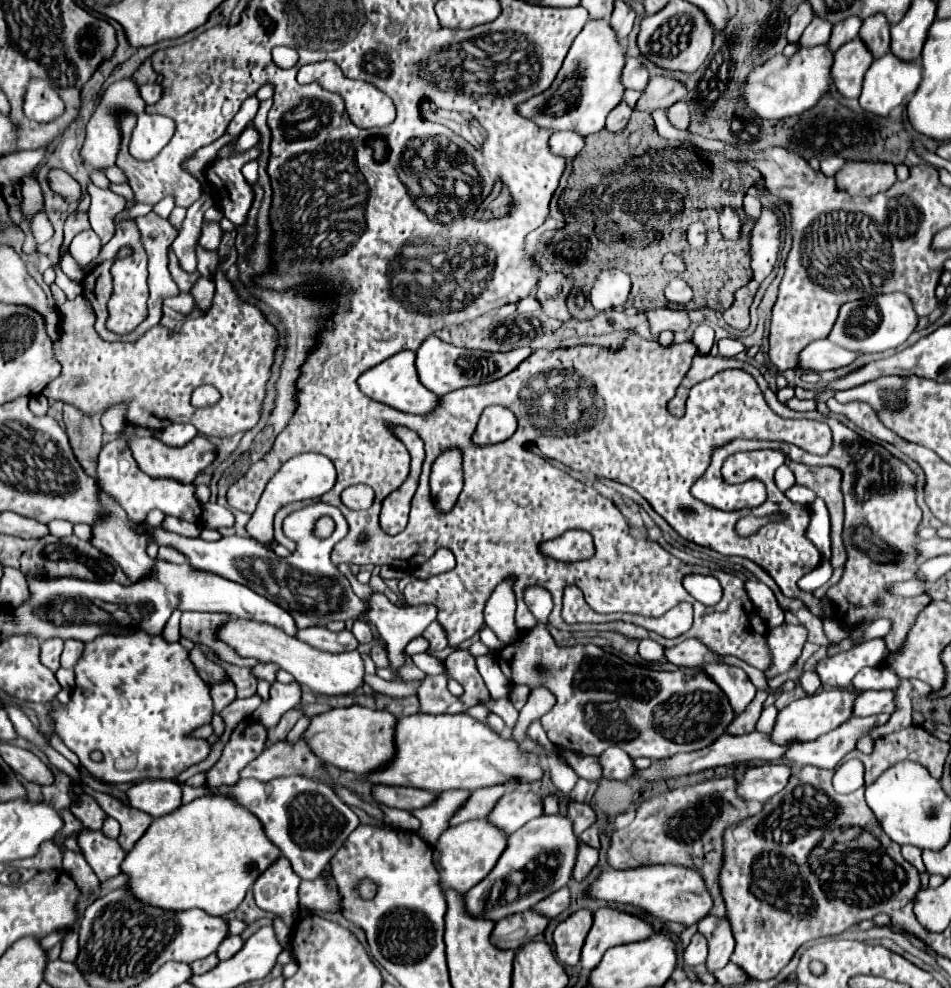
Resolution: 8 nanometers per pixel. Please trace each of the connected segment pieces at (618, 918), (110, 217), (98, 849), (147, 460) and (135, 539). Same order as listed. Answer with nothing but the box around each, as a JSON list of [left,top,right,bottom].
[[580,908,652,972],[88,182,126,244],[78,830,126,880],[128,436,216,484],[92,492,154,582]]

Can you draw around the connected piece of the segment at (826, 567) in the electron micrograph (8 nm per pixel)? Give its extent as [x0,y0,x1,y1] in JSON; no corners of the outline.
[798,560,833,592]

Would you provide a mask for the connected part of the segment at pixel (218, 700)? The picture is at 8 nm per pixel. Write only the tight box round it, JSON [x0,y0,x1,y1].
[210,680,236,714]

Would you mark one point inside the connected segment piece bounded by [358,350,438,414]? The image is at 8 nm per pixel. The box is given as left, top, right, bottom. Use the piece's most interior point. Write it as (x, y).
(394, 382)

